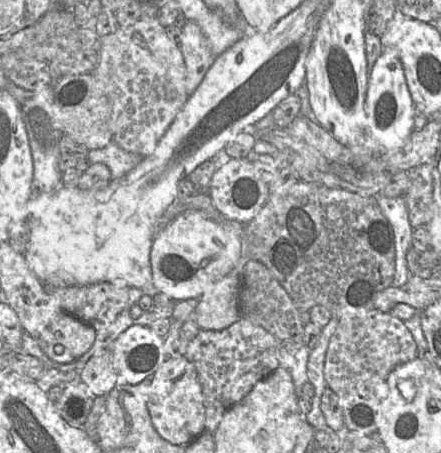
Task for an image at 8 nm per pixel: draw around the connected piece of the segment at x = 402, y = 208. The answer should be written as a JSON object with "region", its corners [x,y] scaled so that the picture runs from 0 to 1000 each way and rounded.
{"region":[[[868,428],[853,433],[866,472],[882,488],[896,536],[896,600],[889,634],[912,634],[927,616],[921,561],[934,547],[937,503],[925,479],[925,457],[916,433],[878,435]]]}

